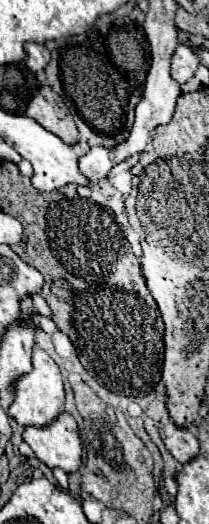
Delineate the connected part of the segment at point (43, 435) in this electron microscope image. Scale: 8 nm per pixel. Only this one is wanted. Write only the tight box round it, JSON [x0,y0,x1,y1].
[24,413,82,473]

